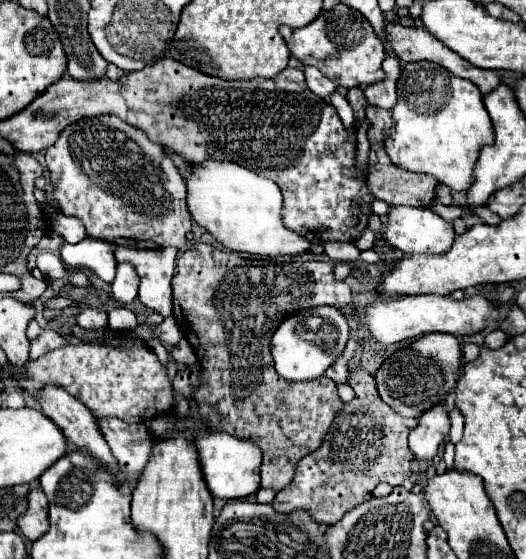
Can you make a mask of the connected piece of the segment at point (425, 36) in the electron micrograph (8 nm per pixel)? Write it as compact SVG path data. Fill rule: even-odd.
M386 22L386 28L384 28L384 34L386 34L386 40L392 48L392 52L402 60L402 62L418 62L418 60L430 60L430 62L436 62L440 66L444 66L448 72L452 72L454 76L460 76L460 78L468 78L470 82L474 82L482 94L488 94L492 92L498 84L500 84L500 76L494 72L494 70L480 70L476 66L472 66L468 60L464 60L462 56L458 56L456 52L452 52L448 46L444 46L438 38L434 38L428 30L424 28L408 28L408 26L402 26L398 22Z

